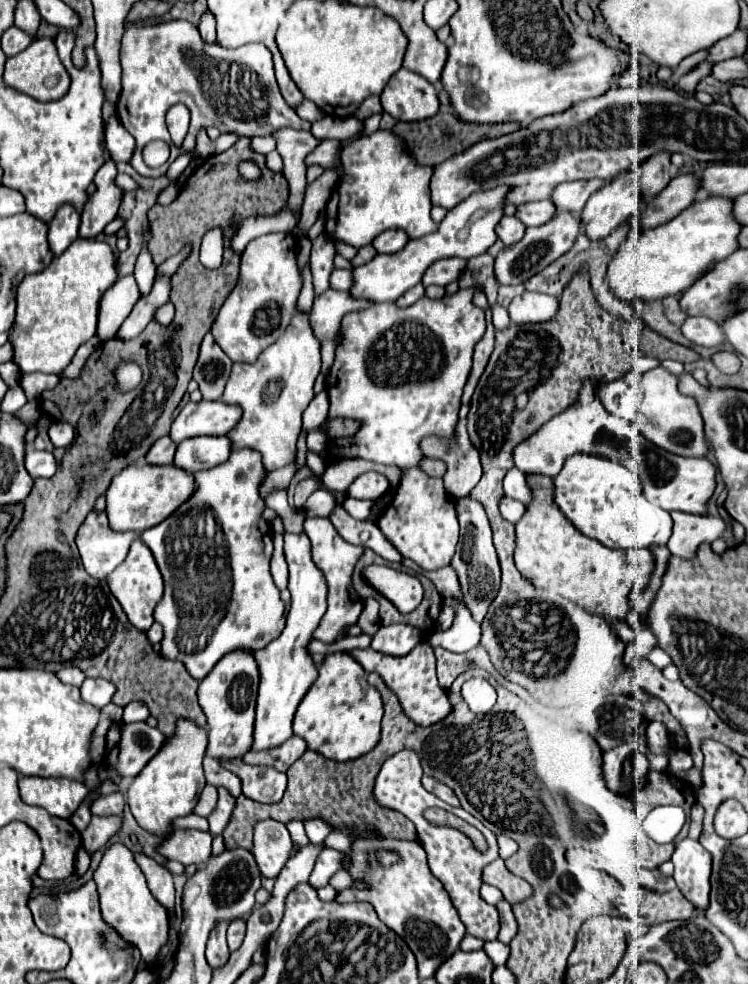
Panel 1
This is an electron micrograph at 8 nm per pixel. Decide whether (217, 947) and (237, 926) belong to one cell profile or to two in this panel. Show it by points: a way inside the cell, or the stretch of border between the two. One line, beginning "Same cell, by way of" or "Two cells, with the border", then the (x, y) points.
Two cells, with the border (228, 922), (226, 940), (228, 943), (228, 948), (232, 952)

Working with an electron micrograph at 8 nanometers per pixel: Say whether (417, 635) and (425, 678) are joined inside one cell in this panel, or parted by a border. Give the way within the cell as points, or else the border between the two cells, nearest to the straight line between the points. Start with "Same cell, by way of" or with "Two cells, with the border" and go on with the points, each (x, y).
Two cells, with the border (370, 648), (385, 655), (403, 656), (410, 653), (419, 643), (426, 639)

